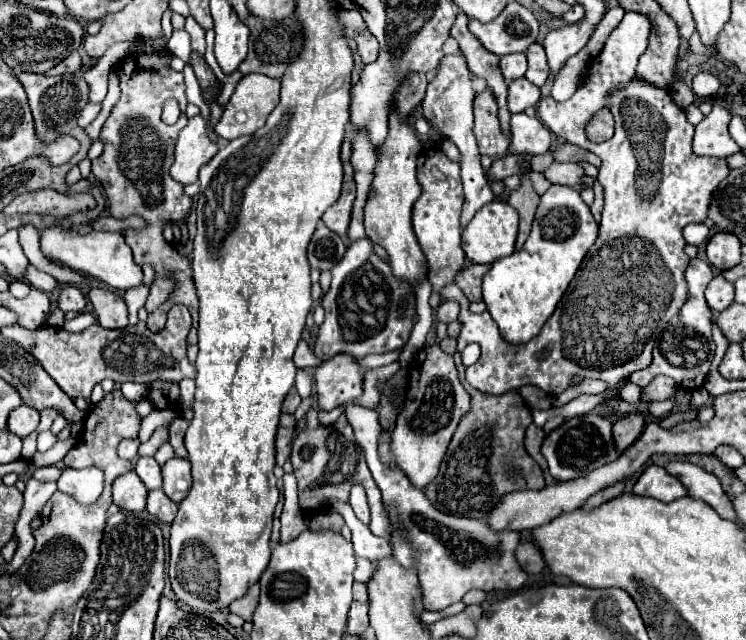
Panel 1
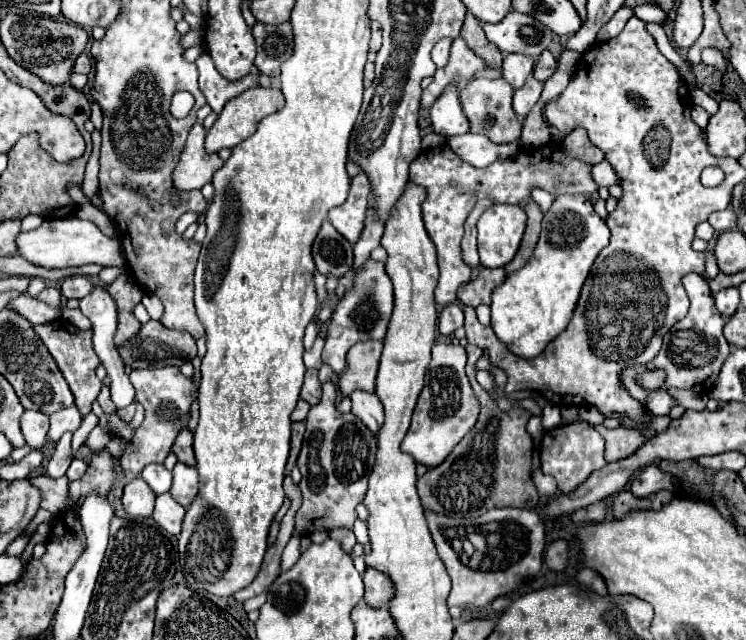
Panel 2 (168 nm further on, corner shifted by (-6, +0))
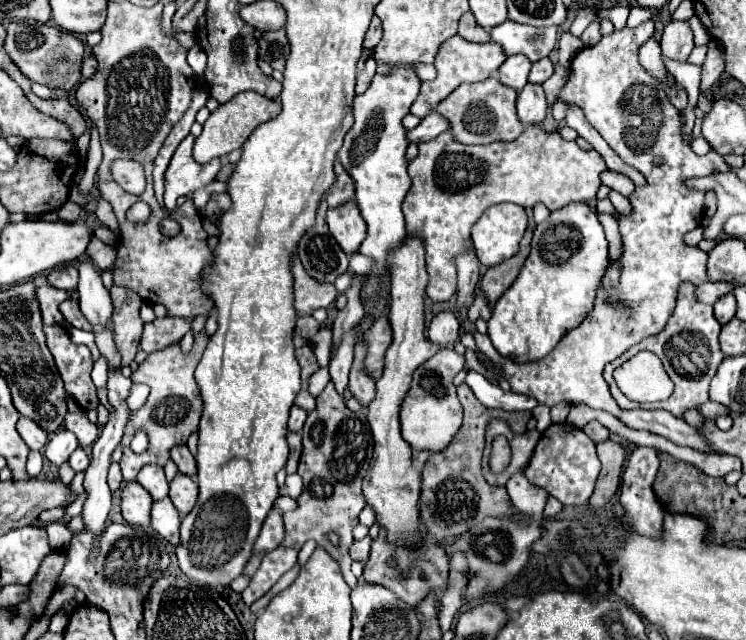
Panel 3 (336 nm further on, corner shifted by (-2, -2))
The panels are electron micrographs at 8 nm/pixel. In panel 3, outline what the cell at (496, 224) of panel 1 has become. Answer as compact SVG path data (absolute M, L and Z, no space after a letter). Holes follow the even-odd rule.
M500 203L500 205L486 209L472 227L472 241L476 243L476 255L478 255L480 263L486 267L494 267L502 261L510 259L512 255L516 255L518 243L526 231L526 227L528 227L528 217L526 217L524 207L520 207L520 205Z

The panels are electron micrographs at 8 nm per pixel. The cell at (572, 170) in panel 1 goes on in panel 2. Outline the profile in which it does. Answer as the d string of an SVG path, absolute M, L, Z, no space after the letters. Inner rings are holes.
M604 159L604 161L600 161L598 165L594 165L592 175L594 175L594 181L596 181L598 185L602 185L602 187L620 185L620 179L618 179L616 171L612 169L612 165L610 165L610 163L606 163L606 159Z

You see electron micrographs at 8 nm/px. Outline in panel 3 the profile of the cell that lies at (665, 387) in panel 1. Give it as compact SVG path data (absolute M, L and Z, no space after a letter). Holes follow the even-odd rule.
M706 401L704 405L700 405L700 407L698 407L698 413L700 413L700 415L704 415L704 417L714 419L716 415L728 413L728 409L726 409L726 407L722 407L722 405L718 405L718 403L714 403L714 401Z

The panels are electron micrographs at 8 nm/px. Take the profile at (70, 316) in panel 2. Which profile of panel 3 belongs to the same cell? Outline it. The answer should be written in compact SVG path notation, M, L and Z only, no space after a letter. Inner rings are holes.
M66 299L66 301L60 305L60 311L62 311L64 319L66 319L70 325L74 325L74 327L78 327L78 329L84 329L84 331L90 331L90 323L84 319L84 315L82 315L82 311L80 311L80 307L78 307L78 301Z

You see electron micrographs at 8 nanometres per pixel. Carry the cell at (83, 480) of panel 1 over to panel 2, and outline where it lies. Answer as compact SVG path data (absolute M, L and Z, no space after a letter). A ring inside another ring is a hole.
M72 459L66 475L68 475L70 481L76 481L76 479L80 479L86 473L86 469L88 469L88 463L84 459Z

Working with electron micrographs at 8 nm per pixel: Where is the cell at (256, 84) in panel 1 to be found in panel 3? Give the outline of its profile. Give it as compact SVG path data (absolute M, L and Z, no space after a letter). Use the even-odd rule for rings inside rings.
M242 91L238 93L230 103L220 105L214 113L210 113L210 117L204 123L204 131L200 133L200 137L194 143L194 159L198 163L208 163L214 157L224 157L226 153L240 149L242 143L248 139L248 135L264 121L276 117L280 113L280 103L268 97L262 97L258 93L252 91Z

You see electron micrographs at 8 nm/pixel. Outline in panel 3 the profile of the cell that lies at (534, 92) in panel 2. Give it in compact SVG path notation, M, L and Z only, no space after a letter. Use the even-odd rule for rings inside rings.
M528 83L516 99L516 111L518 111L518 119L524 125L532 125L532 123L542 123L548 111L548 103L546 103L546 95L542 85L532 85Z

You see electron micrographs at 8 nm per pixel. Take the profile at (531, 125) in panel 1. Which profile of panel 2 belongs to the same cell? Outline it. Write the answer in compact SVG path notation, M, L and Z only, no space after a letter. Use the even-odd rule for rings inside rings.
M464 133L464 135L454 135L448 137L448 145L452 151L456 151L464 161L470 161L474 167L486 167L494 163L496 159L506 159L522 147L522 141L514 141L510 145L496 145L488 141L484 135L474 135L474 133Z

